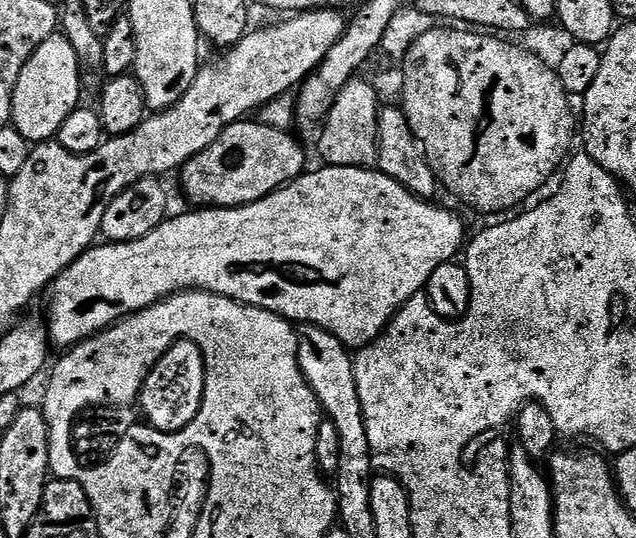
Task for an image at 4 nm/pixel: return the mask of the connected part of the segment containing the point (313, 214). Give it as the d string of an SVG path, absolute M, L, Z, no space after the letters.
M335 164L324 167L317 169L316 172L304 171L303 175L291 181L290 184L286 184L283 188L269 193L265 198L252 204L242 204L239 208L204 207L202 210L191 210L195 212L187 212L184 216L173 217L174 215L172 215L139 240L127 240L123 243L103 242L98 246L88 248L50 285L51 313L47 316L47 328L45 327L50 343L54 347L56 344L57 347L63 348L59 350L70 350L75 345L83 343L84 340L106 332L125 316L132 316L134 312L140 312L149 306L158 304L180 290L194 290L212 292L242 304L251 304L254 308L264 308L285 317L286 320L290 320L296 325L321 326L321 330L329 330L329 334L342 340L351 350L362 350L368 344L374 344L383 335L387 325L391 323L400 308L426 289L433 270L437 270L437 266L454 261L460 255L465 244L463 220L459 216L454 216L447 208L438 208L438 203L414 196L392 176L386 176L384 172L380 172L374 167L347 167Z

